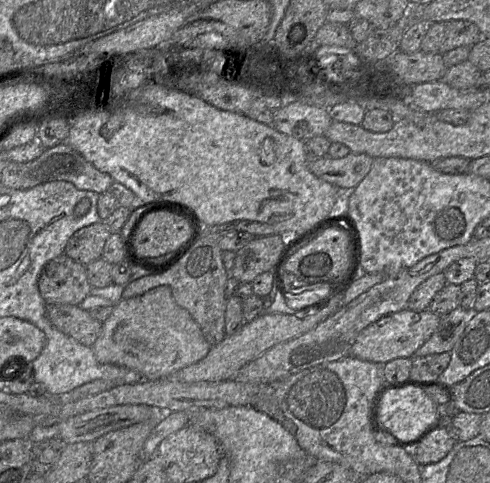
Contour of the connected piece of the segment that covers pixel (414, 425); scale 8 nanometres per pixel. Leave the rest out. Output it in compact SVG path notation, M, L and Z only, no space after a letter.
M385 388L377 399L376 425L401 440L410 440L437 423L437 407L419 388Z

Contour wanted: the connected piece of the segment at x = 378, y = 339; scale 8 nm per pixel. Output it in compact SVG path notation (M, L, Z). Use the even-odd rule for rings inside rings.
M409 309L390 314L369 325L356 338L351 356L384 365L397 358L412 358L415 352L438 328L441 317L429 309L415 312Z

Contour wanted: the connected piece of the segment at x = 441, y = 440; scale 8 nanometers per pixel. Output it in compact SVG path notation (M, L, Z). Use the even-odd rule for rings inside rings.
M431 428L413 448L412 455L420 466L437 463L454 447L456 441L445 428Z

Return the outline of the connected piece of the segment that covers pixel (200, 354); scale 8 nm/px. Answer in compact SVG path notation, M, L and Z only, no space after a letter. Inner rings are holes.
M169 286L155 287L146 293L114 304L111 315L102 323L101 332L91 347L96 360L101 364L113 364L133 370L142 380L159 380L201 361L211 350L200 326L187 310L180 307Z

